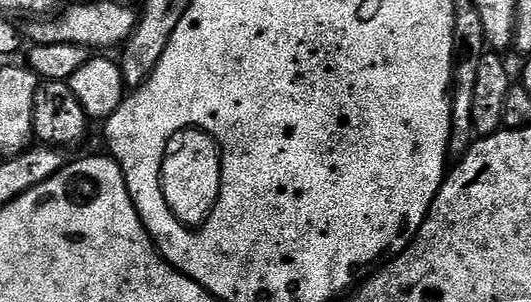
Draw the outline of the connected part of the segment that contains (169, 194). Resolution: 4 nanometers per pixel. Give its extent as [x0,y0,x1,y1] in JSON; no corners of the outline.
[157,124,225,232]

